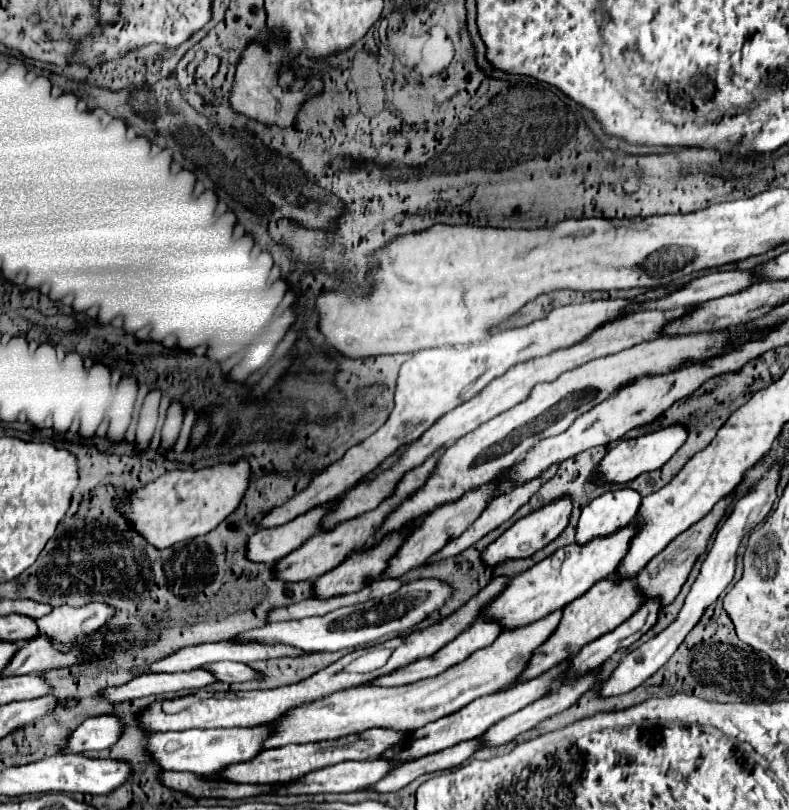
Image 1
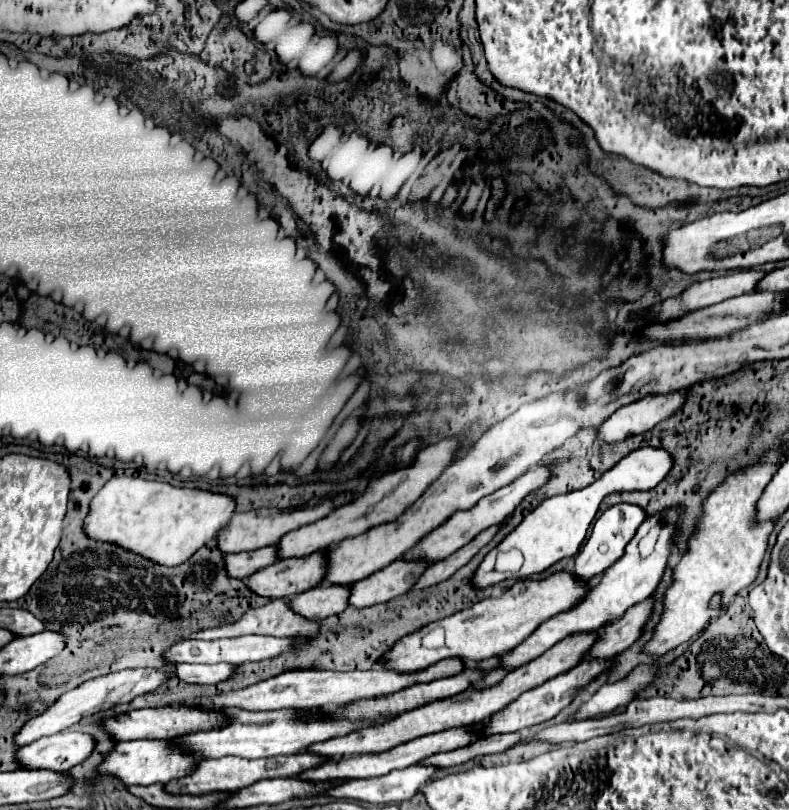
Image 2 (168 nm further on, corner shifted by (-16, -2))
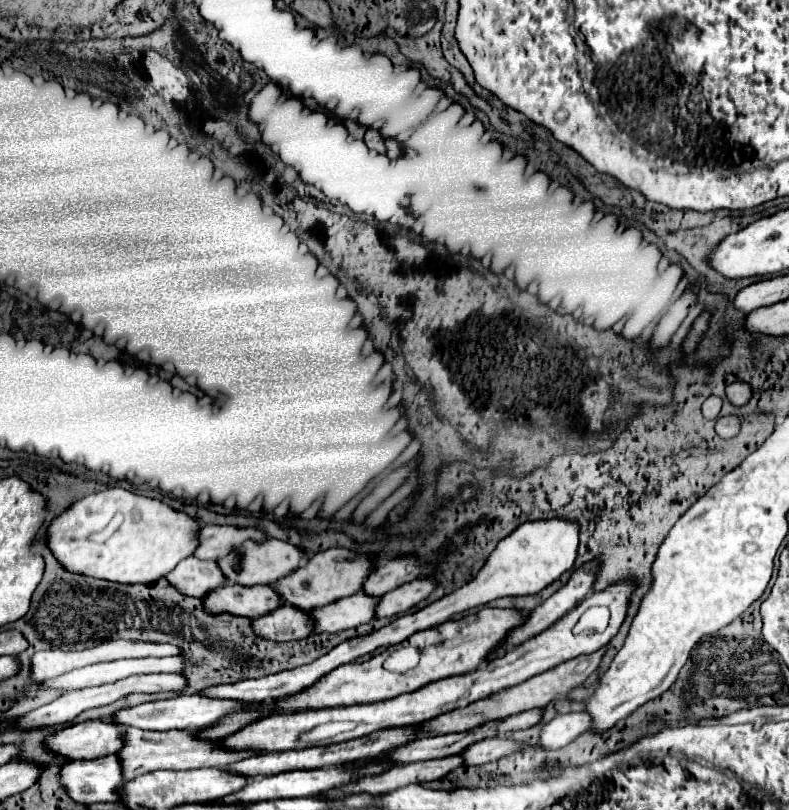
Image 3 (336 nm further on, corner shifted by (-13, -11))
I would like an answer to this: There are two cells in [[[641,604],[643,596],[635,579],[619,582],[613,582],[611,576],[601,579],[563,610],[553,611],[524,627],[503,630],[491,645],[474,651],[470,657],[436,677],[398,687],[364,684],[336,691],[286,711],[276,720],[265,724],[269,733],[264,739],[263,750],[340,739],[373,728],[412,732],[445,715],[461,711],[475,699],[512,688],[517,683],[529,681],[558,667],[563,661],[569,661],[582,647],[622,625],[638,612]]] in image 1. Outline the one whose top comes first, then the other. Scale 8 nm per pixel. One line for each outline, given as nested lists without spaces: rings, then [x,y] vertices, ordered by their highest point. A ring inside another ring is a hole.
[[[611,576],[607,579],[601,579],[584,595],[563,607],[560,624],[556,626],[554,633],[540,647],[537,647],[529,657],[522,674],[511,685],[507,685],[507,688],[534,679],[549,669],[558,667],[563,661],[569,661],[582,647],[622,625],[632,614],[638,612],[641,604],[643,604],[643,596],[639,592],[635,579],[619,582],[613,582]]]
[[[562,610],[553,611],[550,615],[524,627],[503,630],[491,645],[474,651],[470,657],[449,667],[436,677],[428,677],[428,679],[398,687],[364,684],[364,686],[336,691],[334,694],[312,702],[302,703],[286,711],[276,720],[265,724],[269,733],[267,739],[264,739],[263,750],[290,744],[340,739],[348,735],[358,735],[373,728],[412,732],[445,715],[461,711],[475,699],[505,690],[507,685],[515,682],[525,669],[532,653],[554,633],[556,626],[560,624],[561,617]]]

